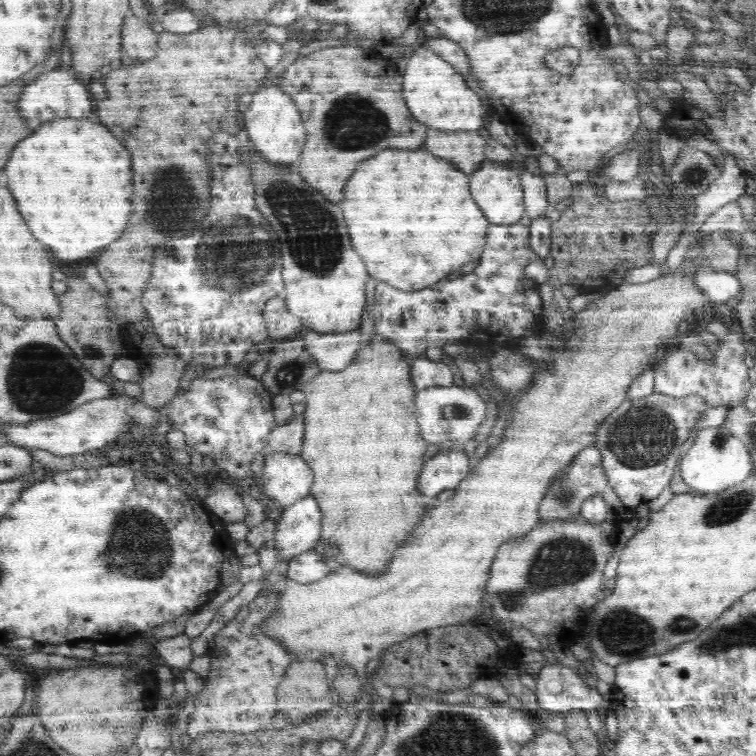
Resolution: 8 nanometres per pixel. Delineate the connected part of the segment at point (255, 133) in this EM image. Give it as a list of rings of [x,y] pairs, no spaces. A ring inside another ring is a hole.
[[[262,84],[252,93],[252,102],[241,115],[249,139],[260,156],[272,164],[297,165],[306,142],[306,129],[296,104],[279,85]]]

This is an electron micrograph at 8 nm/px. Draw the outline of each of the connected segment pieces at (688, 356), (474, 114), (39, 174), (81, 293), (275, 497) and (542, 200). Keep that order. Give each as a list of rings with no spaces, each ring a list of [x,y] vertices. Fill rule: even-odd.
[[[736,326],[730,327],[729,334],[725,338],[718,338],[720,348],[710,349],[714,364],[703,362],[696,354],[689,350],[682,350],[675,346],[668,353],[659,358],[659,366],[655,371],[654,390],[656,392],[682,398],[688,395],[700,395],[706,403],[706,408],[714,406],[732,407],[744,404],[751,384],[744,356],[746,355],[747,339]]]
[[[417,48],[402,75],[406,105],[420,124],[442,132],[478,131],[487,126],[480,96],[466,85],[463,75],[431,49]]]
[[[59,118],[51,120],[48,124],[44,124],[44,126],[40,126],[36,132],[32,131],[32,134],[30,134],[28,138],[20,140],[20,142],[16,144],[16,148],[12,150],[10,160],[8,160],[6,168],[4,168],[4,172],[6,172],[6,178],[8,178],[8,190],[12,192],[18,210],[26,221],[30,232],[36,236],[38,242],[42,242],[46,248],[54,250],[54,258],[58,258],[58,260],[64,262],[70,262],[88,258],[88,256],[98,255],[98,253],[109,244],[112,244],[117,238],[121,237],[121,234],[128,224],[130,213],[132,212],[131,196],[133,195],[133,176],[131,166],[132,159],[128,149],[102,123],[92,122],[90,118]]]
[[[72,277],[67,279],[67,283],[68,290],[58,295],[62,312],[52,320],[62,341],[72,349],[85,371],[96,379],[109,379],[112,364],[117,360],[115,356],[120,352],[121,340],[117,337],[117,328],[109,318],[107,297],[92,288],[84,278]]]
[[[266,453],[262,482],[263,488],[260,492],[275,504],[287,507],[296,500],[310,495],[314,473],[306,459],[299,454]]]
[[[524,171],[519,177],[523,188],[523,203],[528,216],[534,220],[545,216],[549,206],[544,179],[528,171]]]

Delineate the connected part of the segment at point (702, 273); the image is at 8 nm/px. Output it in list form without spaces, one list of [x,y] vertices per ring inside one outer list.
[[[698,266],[694,283],[702,293],[706,294],[712,304],[726,303],[736,297],[742,288],[740,279],[734,273],[703,268],[703,266]]]

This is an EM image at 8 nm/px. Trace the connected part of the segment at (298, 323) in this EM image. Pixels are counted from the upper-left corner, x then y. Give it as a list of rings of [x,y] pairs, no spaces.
[[[282,295],[272,298],[263,311],[268,335],[272,339],[285,340],[293,338],[302,328],[302,320],[287,310],[287,303]]]

